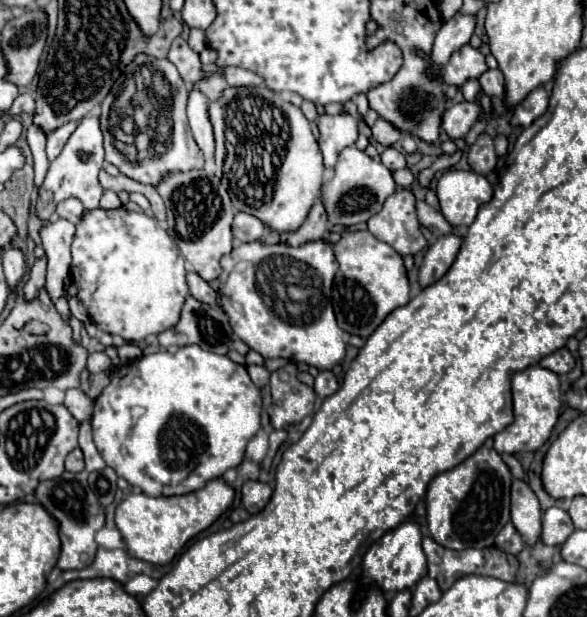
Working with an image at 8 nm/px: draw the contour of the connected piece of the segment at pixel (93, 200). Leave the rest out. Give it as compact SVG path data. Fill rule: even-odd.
M84 116L82 120L78 120L76 130L68 138L60 156L50 162L50 170L48 170L48 176L42 184L42 188L40 188L40 198L36 204L38 216L42 220L50 220L50 216L56 210L56 204L62 202L64 198L70 198L70 196L76 196L78 200L82 200L84 208L88 208L88 210L98 208L100 198L104 194L104 188L98 182L98 172L102 170L102 164L104 164L104 136L100 130L100 118L98 116Z

